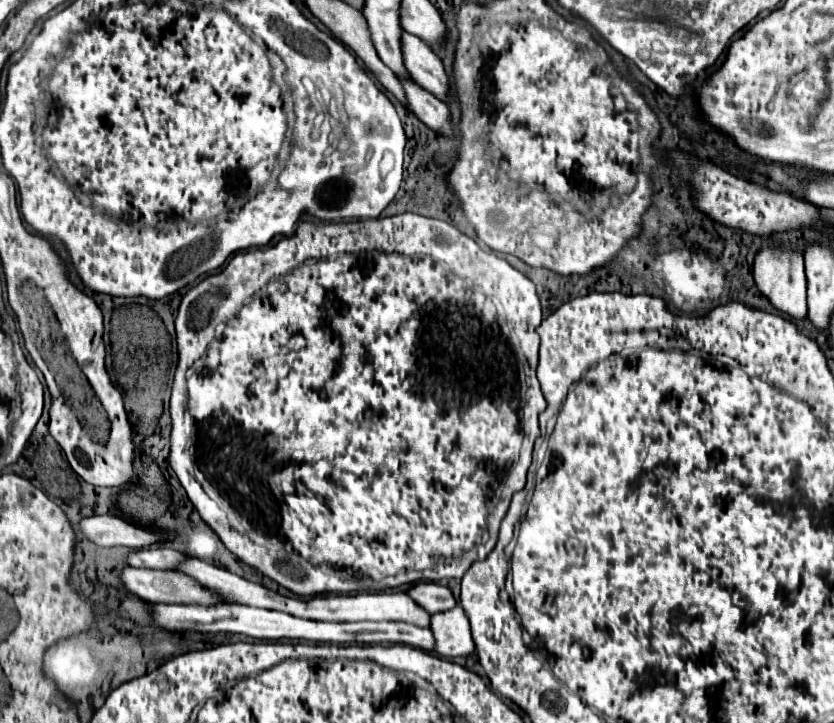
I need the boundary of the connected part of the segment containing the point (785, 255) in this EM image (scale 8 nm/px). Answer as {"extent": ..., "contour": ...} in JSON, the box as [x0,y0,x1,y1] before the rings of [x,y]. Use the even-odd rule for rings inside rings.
{"extent":[754,248,806,320],"contour":[[[764,248],[758,252],[754,262],[754,280],[758,290],[770,300],[770,304],[788,314],[794,320],[806,318],[806,276],[804,276],[804,260],[798,252],[774,252],[772,248]]]}

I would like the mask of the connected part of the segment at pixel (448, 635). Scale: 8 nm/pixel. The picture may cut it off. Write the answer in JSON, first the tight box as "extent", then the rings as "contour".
{"extent":[430,606,474,658],"contour":[[[462,606],[432,616],[430,624],[436,638],[436,652],[440,656],[456,658],[474,652],[474,640],[470,634],[470,622]]]}

